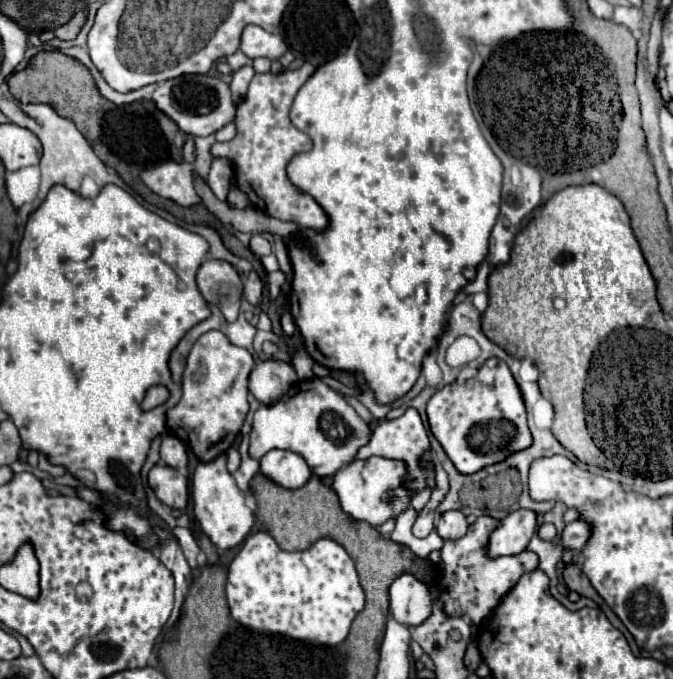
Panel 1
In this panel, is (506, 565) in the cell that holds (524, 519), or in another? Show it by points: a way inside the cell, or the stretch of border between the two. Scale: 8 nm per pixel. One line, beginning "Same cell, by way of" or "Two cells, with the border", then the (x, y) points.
Two cells, with the border (500, 521), (499, 526), (488, 537), (487, 556), (494, 559), (501, 556), (516, 556), (527, 549)

